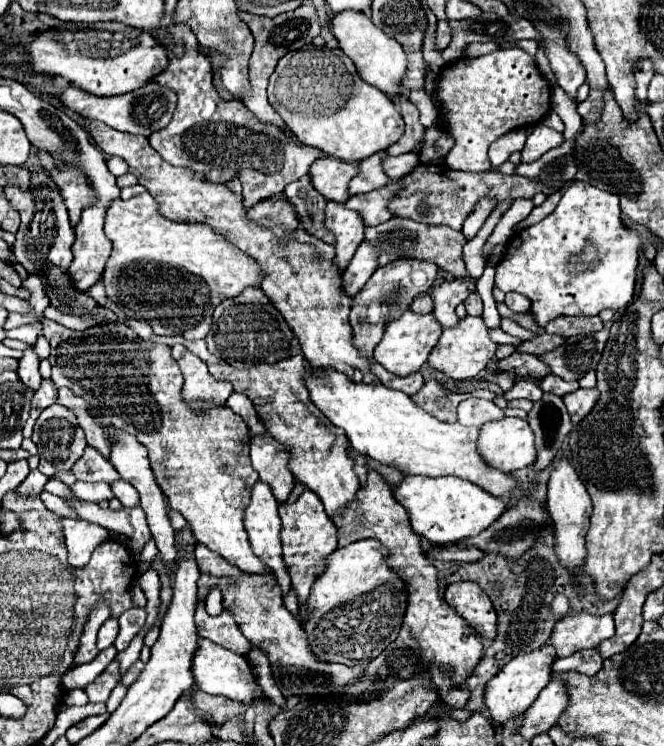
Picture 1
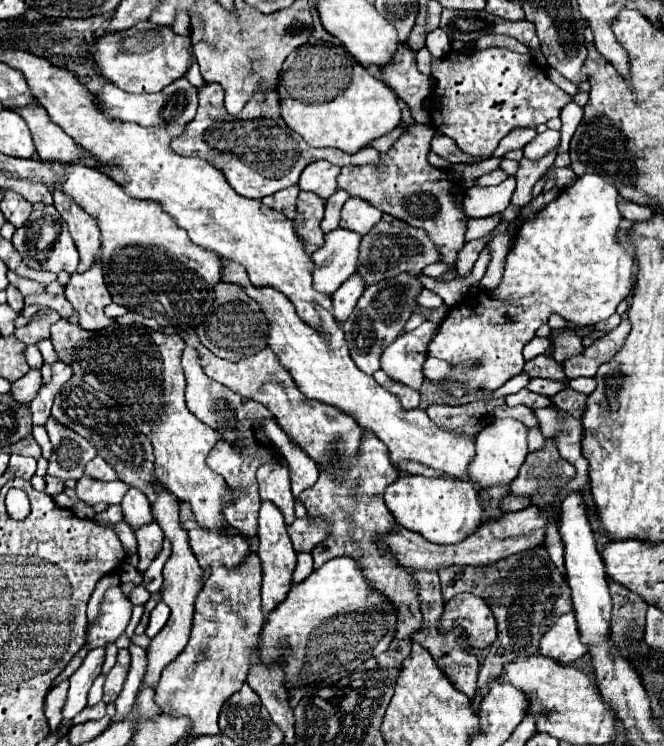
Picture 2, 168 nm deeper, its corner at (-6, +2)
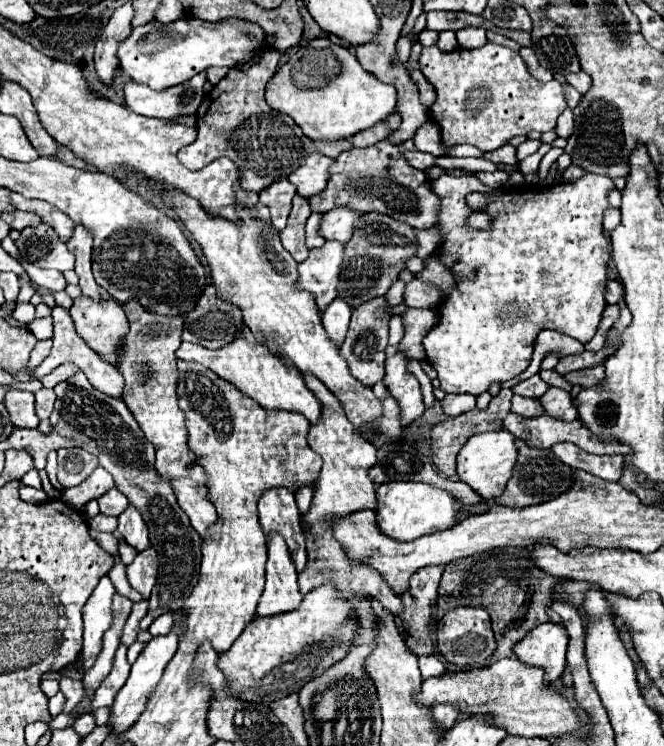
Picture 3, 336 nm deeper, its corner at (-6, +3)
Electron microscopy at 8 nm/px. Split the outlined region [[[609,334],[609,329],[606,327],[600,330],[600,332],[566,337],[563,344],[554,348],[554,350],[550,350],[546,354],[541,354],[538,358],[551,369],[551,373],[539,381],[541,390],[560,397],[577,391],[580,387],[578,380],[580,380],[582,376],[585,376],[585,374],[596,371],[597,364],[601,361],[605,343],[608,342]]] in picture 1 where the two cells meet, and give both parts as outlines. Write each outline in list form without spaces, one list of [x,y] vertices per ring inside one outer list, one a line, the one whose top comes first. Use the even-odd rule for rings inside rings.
[[[606,327],[600,332],[566,337],[563,344],[538,358],[551,369],[550,374],[562,380],[580,380],[585,374],[596,371],[609,334]]]
[[[550,374],[542,378],[540,383],[540,388],[543,392],[550,392],[557,396],[564,397],[570,392],[575,392],[580,387],[578,380],[562,380],[561,378]]]

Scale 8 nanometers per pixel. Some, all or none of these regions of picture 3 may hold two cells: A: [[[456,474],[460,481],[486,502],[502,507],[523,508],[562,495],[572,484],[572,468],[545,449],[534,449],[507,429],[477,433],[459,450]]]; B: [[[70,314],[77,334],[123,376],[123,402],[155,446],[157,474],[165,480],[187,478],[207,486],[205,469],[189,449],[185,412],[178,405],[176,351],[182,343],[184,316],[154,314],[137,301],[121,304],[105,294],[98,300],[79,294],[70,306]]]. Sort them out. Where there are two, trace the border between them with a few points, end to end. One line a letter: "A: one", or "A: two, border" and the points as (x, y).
A: two, border (516, 439), (517, 455), (512, 474), (506, 482), (504, 489), (491, 501)
B: two, border (124, 304), (128, 330), (119, 343), (119, 350), (117, 352), (119, 360), (116, 365)

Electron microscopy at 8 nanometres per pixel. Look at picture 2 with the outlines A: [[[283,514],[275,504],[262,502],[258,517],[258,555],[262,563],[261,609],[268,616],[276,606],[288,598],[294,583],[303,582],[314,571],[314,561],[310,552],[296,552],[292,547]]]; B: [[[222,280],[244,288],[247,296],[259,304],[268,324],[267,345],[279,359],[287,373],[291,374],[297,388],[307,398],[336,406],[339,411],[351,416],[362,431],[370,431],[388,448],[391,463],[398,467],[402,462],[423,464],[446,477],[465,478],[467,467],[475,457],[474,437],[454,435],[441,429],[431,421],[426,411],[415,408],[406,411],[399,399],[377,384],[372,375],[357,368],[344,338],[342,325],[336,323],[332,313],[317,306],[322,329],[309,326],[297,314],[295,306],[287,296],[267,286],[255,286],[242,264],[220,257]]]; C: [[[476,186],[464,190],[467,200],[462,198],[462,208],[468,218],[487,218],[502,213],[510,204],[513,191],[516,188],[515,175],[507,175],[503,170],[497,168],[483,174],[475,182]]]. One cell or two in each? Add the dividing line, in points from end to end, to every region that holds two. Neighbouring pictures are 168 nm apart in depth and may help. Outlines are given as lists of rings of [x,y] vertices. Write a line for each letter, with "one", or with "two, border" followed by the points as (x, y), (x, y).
A: two, border (296, 552), (296, 561), (292, 573), (294, 582)
B: one
C: two, border (507, 175), (500, 183), (488, 186), (475, 186)

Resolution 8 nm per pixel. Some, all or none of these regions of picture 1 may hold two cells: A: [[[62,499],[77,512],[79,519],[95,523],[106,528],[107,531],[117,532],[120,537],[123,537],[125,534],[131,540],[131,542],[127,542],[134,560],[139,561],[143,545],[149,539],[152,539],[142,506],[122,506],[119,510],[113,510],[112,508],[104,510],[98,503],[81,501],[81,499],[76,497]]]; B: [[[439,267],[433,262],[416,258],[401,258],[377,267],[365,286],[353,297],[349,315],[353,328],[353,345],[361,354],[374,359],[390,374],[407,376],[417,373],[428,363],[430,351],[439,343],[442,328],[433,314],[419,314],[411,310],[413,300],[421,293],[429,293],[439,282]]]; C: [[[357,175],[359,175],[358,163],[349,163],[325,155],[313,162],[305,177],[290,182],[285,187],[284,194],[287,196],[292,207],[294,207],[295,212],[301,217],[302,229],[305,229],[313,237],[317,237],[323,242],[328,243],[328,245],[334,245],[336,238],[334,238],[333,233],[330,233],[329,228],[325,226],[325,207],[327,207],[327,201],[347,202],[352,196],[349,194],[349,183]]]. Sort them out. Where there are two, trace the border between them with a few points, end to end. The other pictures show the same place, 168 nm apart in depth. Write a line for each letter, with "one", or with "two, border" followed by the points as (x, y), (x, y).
A: one
B: two, border (410, 307), (384, 325), (382, 335), (372, 351), (372, 357)
C: two, border (308, 173), (312, 185), (327, 200)

